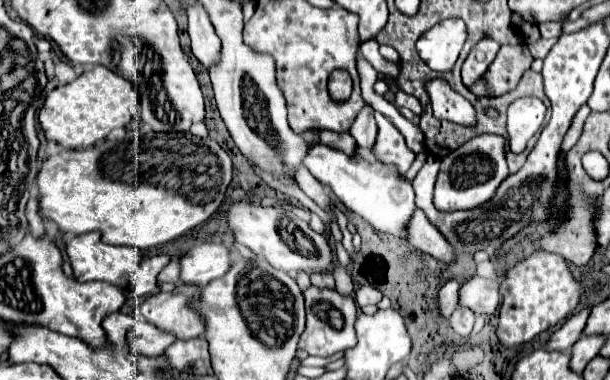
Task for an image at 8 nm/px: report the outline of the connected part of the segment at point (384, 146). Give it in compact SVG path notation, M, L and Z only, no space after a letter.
M376 112L376 122L378 122L378 140L374 144L374 156L378 160L384 160L386 164L396 164L400 174L406 174L414 162L414 154L406 146L404 136L380 112Z

